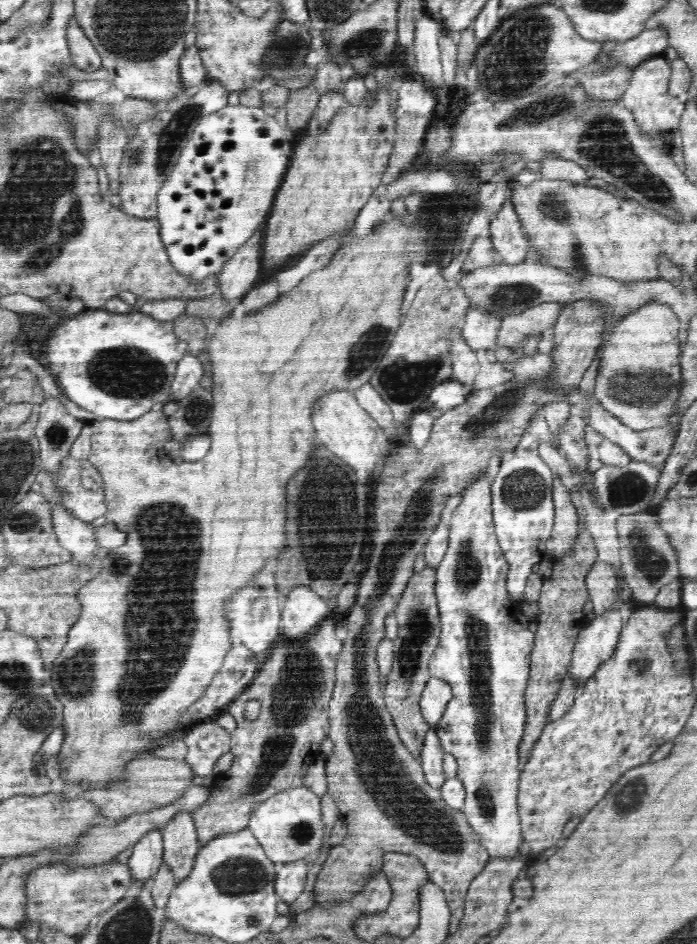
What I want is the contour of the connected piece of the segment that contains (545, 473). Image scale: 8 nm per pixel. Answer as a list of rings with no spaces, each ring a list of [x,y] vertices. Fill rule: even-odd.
[[[527,444],[519,445],[512,453],[501,457],[499,471],[491,485],[491,505],[495,533],[508,561],[506,588],[515,601],[524,599],[528,576],[534,564],[546,556],[546,543],[554,526],[552,480],[555,475],[540,458],[538,450],[528,450]]]

